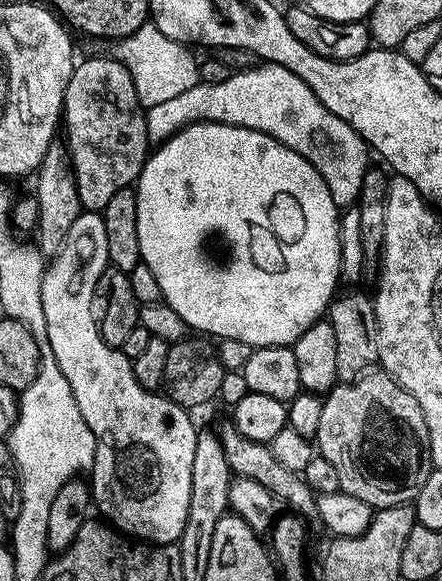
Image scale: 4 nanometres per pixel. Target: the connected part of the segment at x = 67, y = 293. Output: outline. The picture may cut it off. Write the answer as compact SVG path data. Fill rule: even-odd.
M84 212L79 214L77 220L73 220L73 228L69 228L69 236L65 236L65 245L58 250L54 258L46 263L41 280L41 308L45 312L45 328L49 332L49 348L53 348L57 368L61 368L65 380L69 380L69 388L73 388L73 401L79 409L82 425L88 426L95 437L95 463L91 465L89 471L89 485L94 505L97 510L104 514L100 515L114 529L136 540L149 542L156 546L169 546L178 543L181 532L185 528L185 516L189 516L189 484L193 480L193 444L195 443L197 426L191 423L191 418L187 415L190 413L184 407L178 406L172 398L168 398L166 393L145 389L137 380L132 359L126 358L122 349L110 346L99 334L99 326L96 324L91 311L91 301L93 300L93 292L97 288L97 280L101 280L103 271L107 269L108 265L105 220L102 213Z

